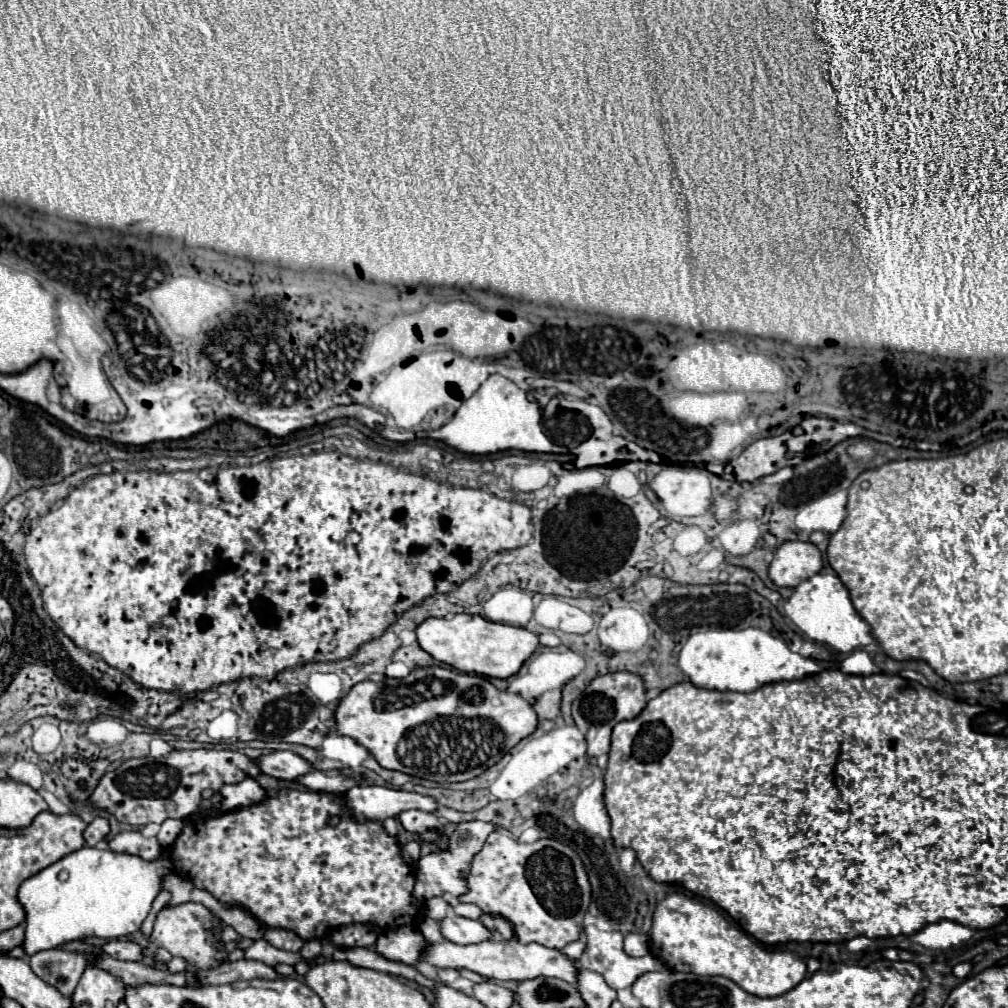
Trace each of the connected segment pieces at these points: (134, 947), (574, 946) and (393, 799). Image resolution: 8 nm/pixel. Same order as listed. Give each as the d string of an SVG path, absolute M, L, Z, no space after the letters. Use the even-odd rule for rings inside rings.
M109 940L103 944L103 952L117 960L141 960L141 946L129 940Z
M577 940L577 942L567 944L561 952L563 952L563 954L567 954L569 958L573 958L573 960L579 960L579 958L581 958L581 954L583 954L583 950L585 950L585 944L583 944L581 940Z
M353 786L343 794L345 806L349 808L349 814L355 820L385 820L391 816L397 816L403 810L423 810L423 812L435 812L439 808L439 802L433 796L425 796L419 792L405 792L389 786Z

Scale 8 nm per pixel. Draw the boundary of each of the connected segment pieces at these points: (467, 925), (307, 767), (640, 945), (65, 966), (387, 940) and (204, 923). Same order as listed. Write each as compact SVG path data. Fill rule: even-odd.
M451 910L437 924L439 924L441 934L455 944L477 944L477 942L491 940L495 936L495 932L487 930L479 920L455 916Z
M289 750L261 756L257 764L263 774L269 774L277 780L297 780L299 776L309 774L313 770L313 766L305 758Z
M627 934L625 936L625 952L629 956L645 956L649 954L649 936L647 934Z
M57 948L37 952L29 958L31 970L67 998L73 994L83 970L87 968L87 962L89 956L85 954L57 950Z
M405 926L405 928L395 928L387 930L377 938L377 952L389 960L397 960L403 964L419 964L421 956L429 942L421 934L419 928Z
M185 902L179 906L165 906L159 910L149 940L155 942L155 946L165 948L171 956L185 958L187 960L185 972L193 976L193 972L205 972L209 968L217 968L217 964L227 962L227 950L223 948L221 932L223 922L209 908L205 908L203 904Z

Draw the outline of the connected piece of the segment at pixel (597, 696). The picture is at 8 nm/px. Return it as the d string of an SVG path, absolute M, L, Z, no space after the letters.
M615 672L615 674L597 676L585 688L583 698L579 696L577 700L573 700L573 720L587 740L587 756L607 754L613 726L621 720L635 718L645 708L645 704L647 704L645 686L639 676L629 674L629 672Z

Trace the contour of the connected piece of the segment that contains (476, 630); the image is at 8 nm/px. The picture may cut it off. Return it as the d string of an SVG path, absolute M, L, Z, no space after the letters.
M455 614L453 618L427 618L415 628L415 634L419 646L435 660L467 674L493 678L509 678L517 674L523 662L535 652L535 648L539 648L537 634L525 628L489 622L483 616L471 614Z

